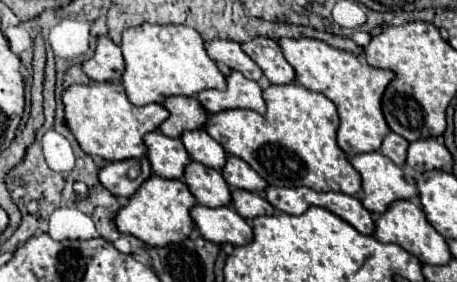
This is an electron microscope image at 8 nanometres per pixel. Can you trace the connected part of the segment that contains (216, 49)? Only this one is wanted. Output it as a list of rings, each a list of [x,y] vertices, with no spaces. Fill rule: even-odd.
[[[212,39],[204,43],[206,53],[216,61],[216,63],[224,63],[226,67],[230,67],[232,71],[242,73],[246,79],[258,81],[262,77],[260,67],[240,49],[240,45],[236,41],[228,41],[228,39]]]

